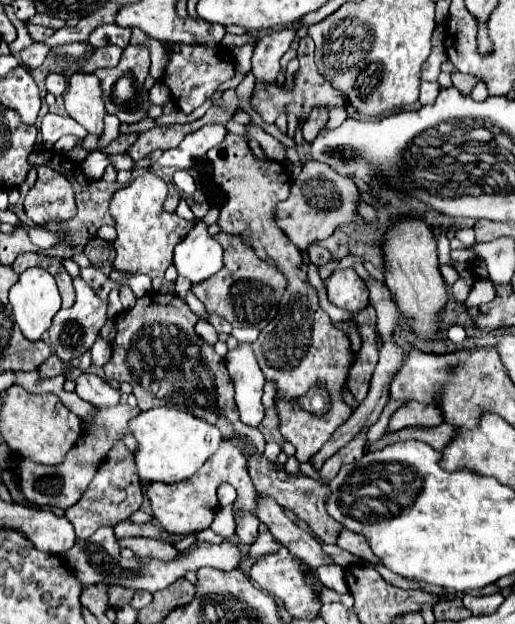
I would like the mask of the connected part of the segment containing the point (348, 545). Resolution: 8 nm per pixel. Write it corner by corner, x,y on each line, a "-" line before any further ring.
349,529
341,531
339,539
337,539
337,545
345,551
349,551
351,555
363,559
363,561
369,561
369,563
377,563
377,557
373,555
373,551
369,551
369,543
365,541
363,535
357,535

